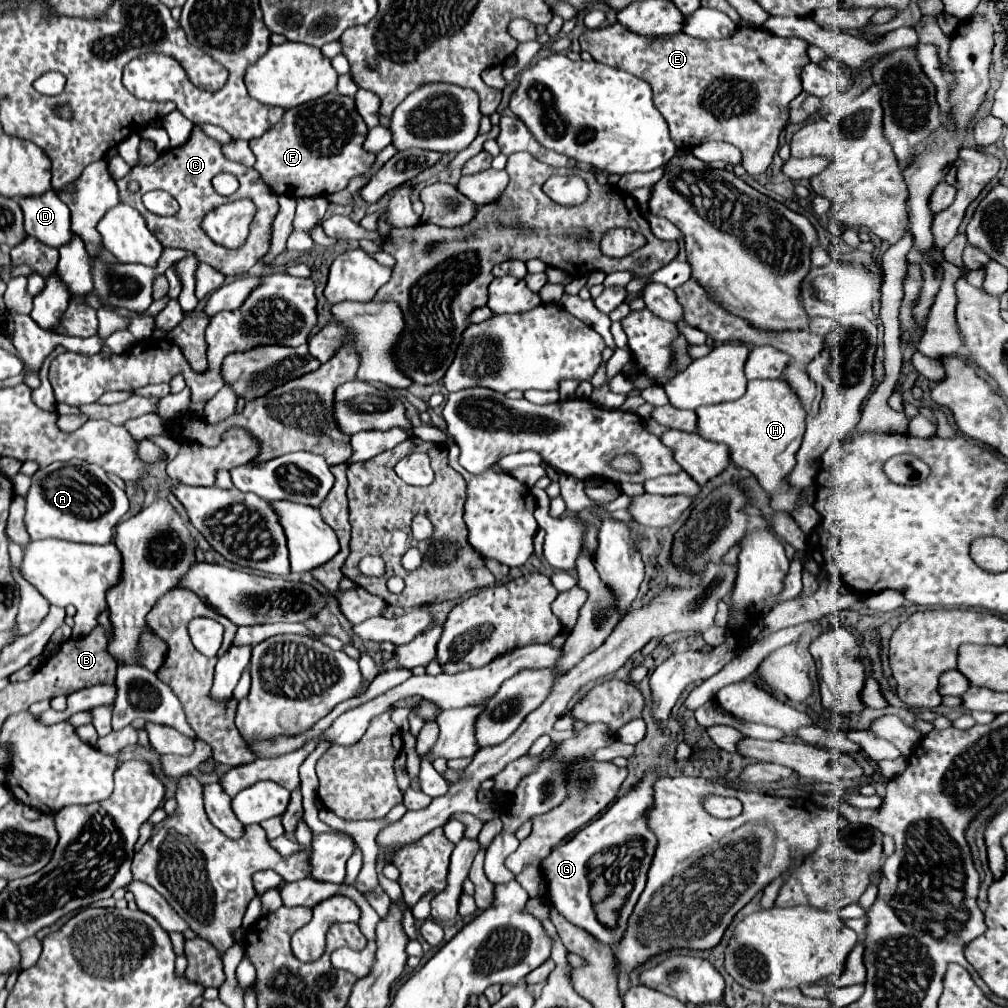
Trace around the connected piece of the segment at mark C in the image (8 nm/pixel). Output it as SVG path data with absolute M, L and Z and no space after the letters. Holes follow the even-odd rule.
M193 126L187 144L167 150L167 154L161 154L155 164L151 164L151 166L133 166L125 178L117 180L117 188L119 188L121 202L137 208L143 214L143 218L147 220L147 228L157 236L157 240L163 246L191 250L191 252L195 252L199 262L211 264L213 268L217 268L225 276L249 272L249 268L259 258L263 258L267 254L267 250L269 250L271 232L273 232L273 220L275 220L277 210L279 210L279 202L277 202L279 196L261 180L261 176L259 176L259 172L255 168L247 168L243 164L227 160L223 156L223 152L221 152L221 144L217 140L209 138L199 126ZM221 172L229 172L239 180L239 188L237 188L235 194L221 196L221 194L215 192L211 180ZM131 180L139 182L139 186L141 186L139 192L135 192L135 194L131 194L127 190L127 184ZM149 190L165 190L165 192L169 192L179 202L179 206L181 206L179 212L175 216L171 216L171 218L151 214L141 202L141 196L145 192L149 192ZM243 198L249 198L257 206L257 212L255 212L255 218L253 218L253 222L249 226L249 238L245 240L245 244L241 248L229 252L227 248L215 244L209 236L205 236L205 232L201 228L201 222L203 222L205 214L215 210L217 206L227 204L227 202L235 202L235 200L243 200Z

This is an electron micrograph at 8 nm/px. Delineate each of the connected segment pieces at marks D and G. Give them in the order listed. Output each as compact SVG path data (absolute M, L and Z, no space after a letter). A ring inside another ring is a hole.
M47 190L41 196L21 198L19 206L25 214L25 232L39 238L47 246L59 248L69 242L69 208L53 190Z
M647 772L645 778L629 792L625 794L623 798L619 798L613 806L609 806L609 810L605 814L601 814L601 818L593 820L591 824L587 824L583 830L579 830L571 840L563 842L561 846L553 848L551 854L541 862L541 870L543 870L543 876L549 884L549 896L551 896L551 902L553 906L557 908L557 912L571 924L583 928L585 932L589 932L591 936L599 938L599 942L603 944L609 944L611 948L615 948L623 936L625 936L625 930L627 930L627 920L635 908L635 902L639 900L639 896L643 892L646 881L647 873L649 870L649 864L651 864L651 858L653 858L653 852L655 852L655 836L649 834L647 826L645 826L645 808L651 806L651 794L653 794L653 782L657 780L657 772ZM633 840L639 840L643 844L643 850L645 850L645 856L641 860L639 867L639 875L633 882L633 889L626 901L619 911L619 926L615 930L607 930L607 926L603 926L601 922L597 922L595 918L595 908L591 906L591 882L588 879L587 862L589 859L597 853L603 852L603 850L611 850L611 848L619 848L619 846L625 846Z

